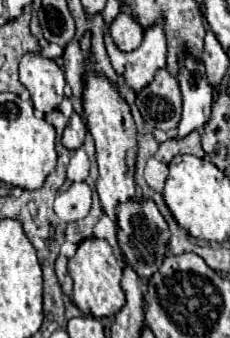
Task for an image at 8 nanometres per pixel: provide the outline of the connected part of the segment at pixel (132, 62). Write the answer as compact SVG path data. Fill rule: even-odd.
M158 19L154 25L150 25L144 31L144 39L136 51L130 51L130 53L120 51L108 33L104 41L106 41L106 51L110 55L112 67L116 69L116 73L126 77L128 85L134 91L140 91L142 87L146 87L154 79L156 69L166 67L168 49L166 49L162 19Z

